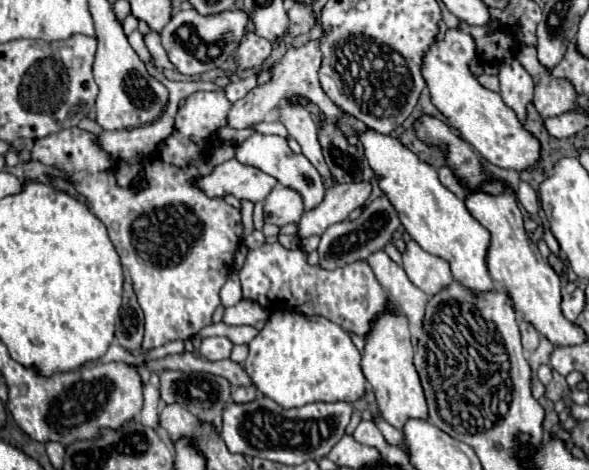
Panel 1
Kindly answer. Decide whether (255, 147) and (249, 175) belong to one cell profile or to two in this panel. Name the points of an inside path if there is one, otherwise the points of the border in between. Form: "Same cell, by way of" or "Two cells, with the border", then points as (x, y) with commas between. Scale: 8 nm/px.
Two cells, with the border (235, 157), (243, 164), (255, 166), (255, 168), (260, 168), (263, 172), (270, 174), (280, 182), (280, 185)

